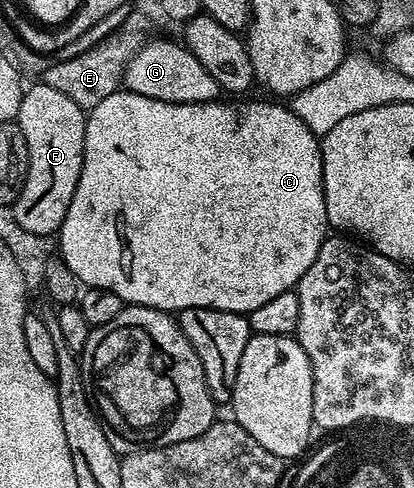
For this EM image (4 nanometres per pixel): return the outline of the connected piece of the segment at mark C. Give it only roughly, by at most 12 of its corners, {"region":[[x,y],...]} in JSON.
{"region":[[288,104],[85,118],[82,286],[247,315],[331,229]]}

